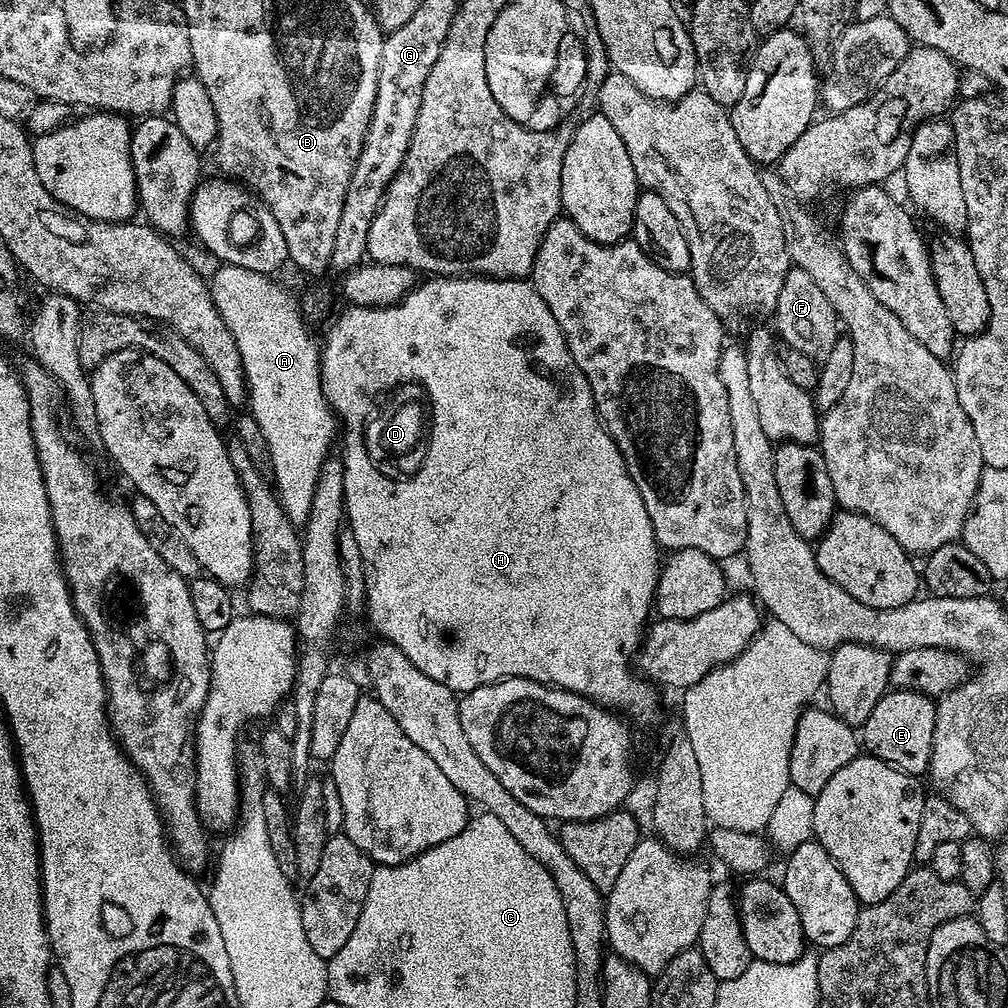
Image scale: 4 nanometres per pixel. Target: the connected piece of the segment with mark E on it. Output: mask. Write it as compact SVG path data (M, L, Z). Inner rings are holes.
M901 688L889 690L878 702L878 706L870 710L870 718L866 718L863 728L859 729L858 736L862 741L863 751L902 770L907 776L923 777L928 771L934 746L935 717L933 697Z

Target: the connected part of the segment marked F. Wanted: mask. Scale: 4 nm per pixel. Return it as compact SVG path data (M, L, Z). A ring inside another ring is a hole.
M791 267L786 274L786 282L782 282L782 294L778 294L778 302L774 313L775 331L779 339L794 350L802 350L806 358L823 362L834 350L834 342L838 335L838 314L830 306L826 294L822 294L822 286L814 282L814 278L805 268Z

